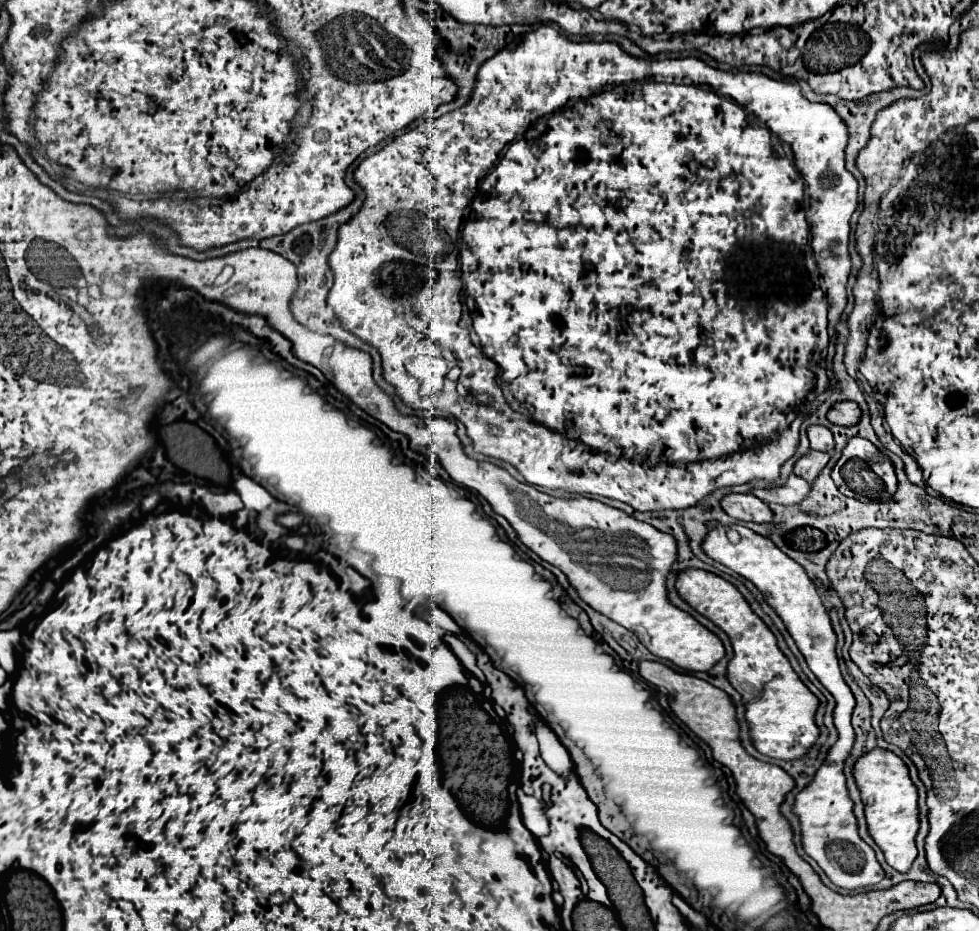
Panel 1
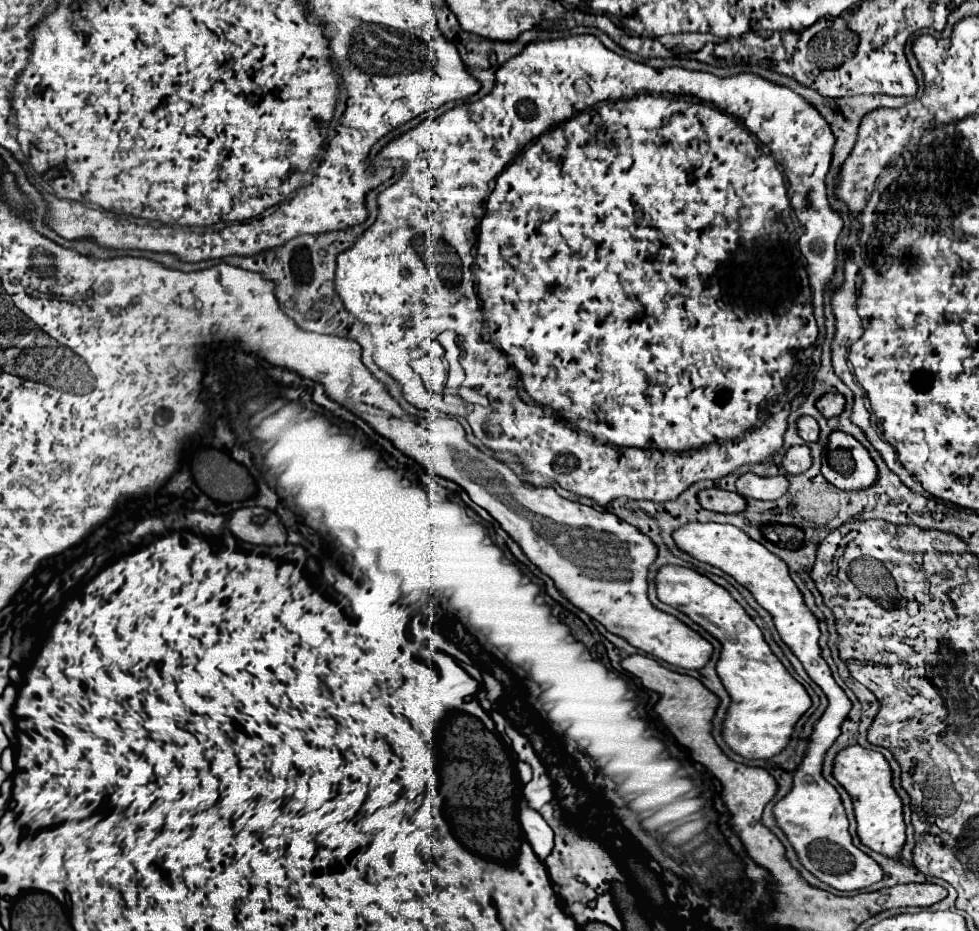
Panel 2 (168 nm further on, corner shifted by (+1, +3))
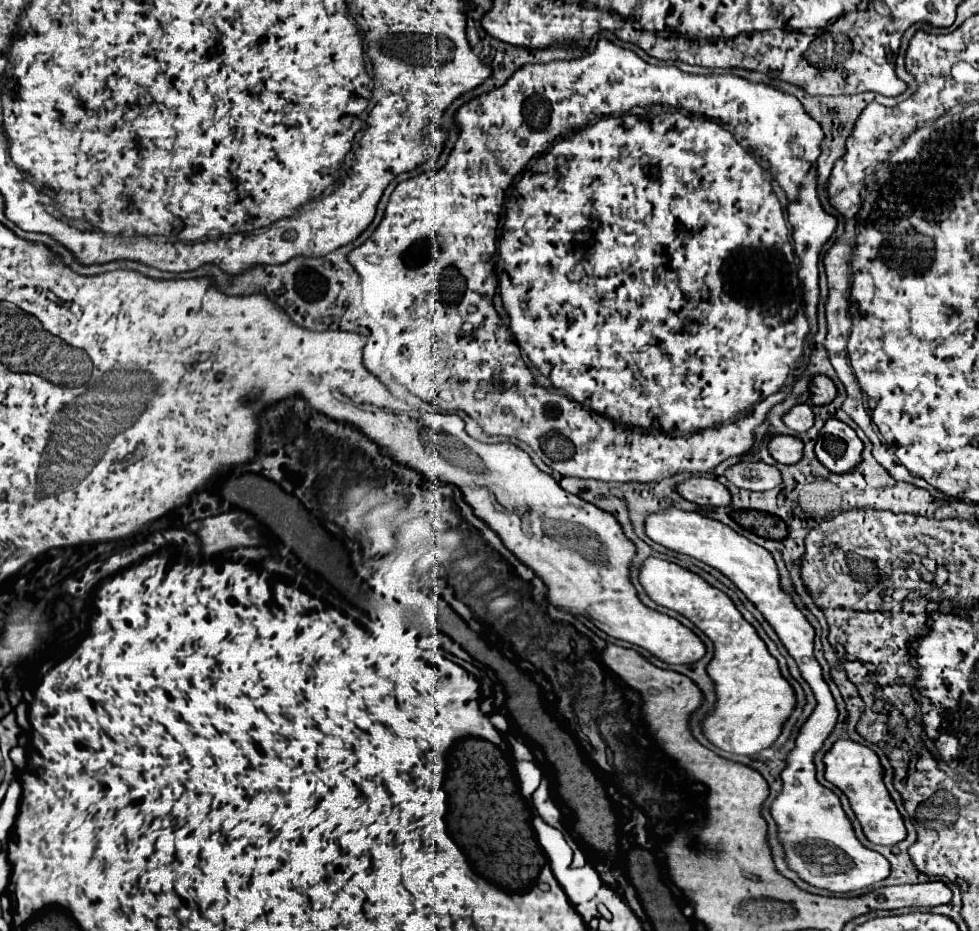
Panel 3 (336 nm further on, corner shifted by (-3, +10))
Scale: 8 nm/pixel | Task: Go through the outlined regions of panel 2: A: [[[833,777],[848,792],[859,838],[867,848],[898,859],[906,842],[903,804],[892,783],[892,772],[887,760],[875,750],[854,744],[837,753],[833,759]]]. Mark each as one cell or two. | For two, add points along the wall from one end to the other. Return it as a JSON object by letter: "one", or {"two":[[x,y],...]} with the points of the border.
{"A":"one"}

